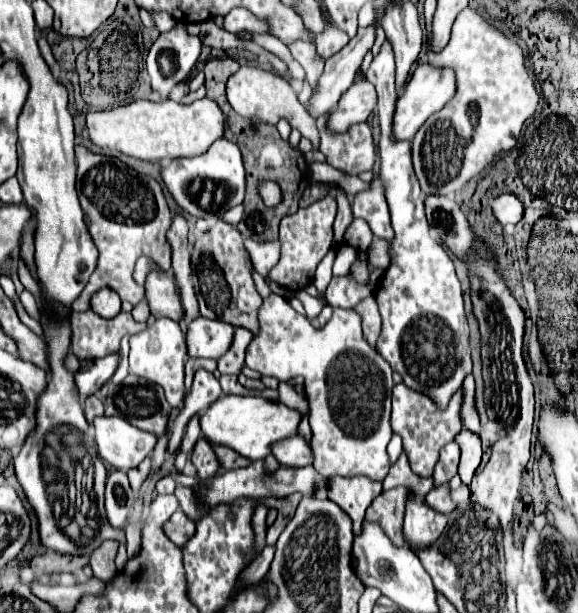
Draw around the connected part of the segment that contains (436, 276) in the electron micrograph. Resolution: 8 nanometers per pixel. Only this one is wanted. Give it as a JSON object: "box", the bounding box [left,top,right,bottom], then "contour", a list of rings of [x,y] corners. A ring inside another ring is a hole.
{"box":[366,41,472,405],"contour":[[[384,41],[380,53],[374,57],[370,69],[366,71],[366,79],[376,87],[378,93],[378,115],[380,115],[380,181],[386,187],[386,201],[392,215],[394,239],[390,241],[390,265],[386,267],[376,291],[374,299],[378,303],[382,315],[382,331],[376,341],[376,351],[390,363],[392,371],[402,375],[406,387],[426,393],[434,403],[448,405],[450,397],[462,387],[466,375],[472,373],[470,361],[470,341],[468,341],[468,321],[464,315],[464,301],[460,291],[460,281],[454,271],[454,263],[446,249],[430,237],[428,221],[424,215],[424,201],[420,197],[420,185],[412,171],[410,143],[392,139],[392,115],[396,107],[396,89],[394,89],[394,51],[390,43]]]}

